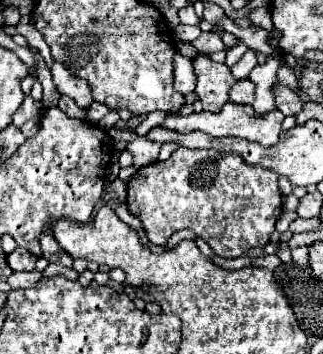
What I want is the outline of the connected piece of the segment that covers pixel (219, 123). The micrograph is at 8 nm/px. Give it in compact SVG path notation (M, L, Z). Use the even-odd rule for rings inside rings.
M226 103L222 107L220 113L210 113L210 111L200 111L200 113L190 113L186 117L180 117L180 115L172 115L172 117L166 117L162 127L166 129L178 129L180 133L186 133L186 131L204 131L208 135L214 135L214 137L238 137L238 139L246 139L246 141L256 141L260 143L262 147L270 147L278 141L280 137L280 131L282 131L282 121L284 121L284 113L274 109L274 111L268 111L264 115L258 115L252 105L240 105L240 103Z

